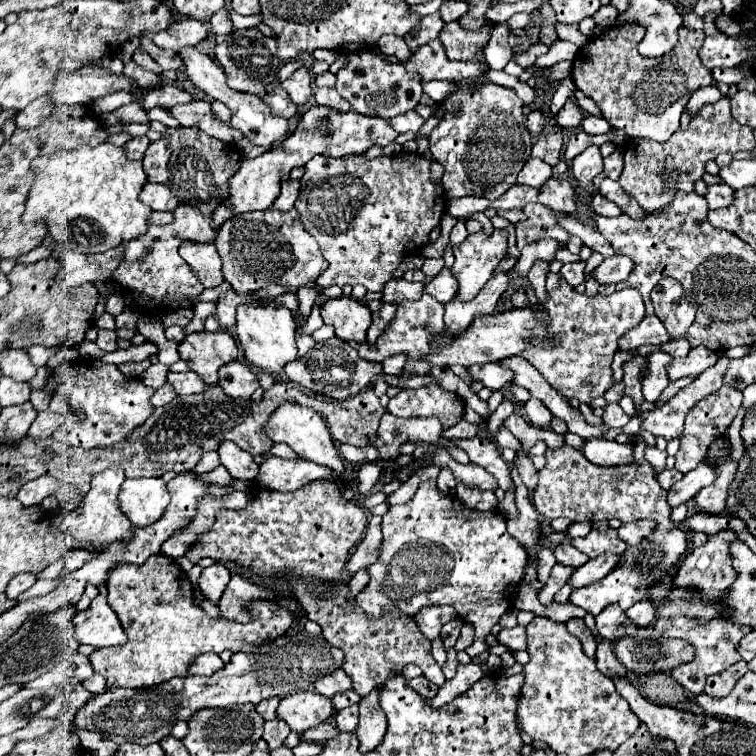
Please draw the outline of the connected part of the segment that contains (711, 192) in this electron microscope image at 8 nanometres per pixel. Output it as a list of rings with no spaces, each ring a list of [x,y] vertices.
[[[713,184],[713,186],[707,186],[705,200],[707,200],[707,204],[709,204],[709,210],[725,208],[725,206],[729,206],[731,200],[733,200],[733,190],[731,190],[727,184]]]

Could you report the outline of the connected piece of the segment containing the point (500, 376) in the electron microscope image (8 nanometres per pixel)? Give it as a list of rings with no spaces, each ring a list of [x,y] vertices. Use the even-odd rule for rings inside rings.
[[[489,362],[489,364],[477,364],[469,368],[473,380],[481,380],[487,388],[491,390],[501,390],[505,386],[513,384],[513,374],[509,372],[509,368],[503,368],[497,362]]]

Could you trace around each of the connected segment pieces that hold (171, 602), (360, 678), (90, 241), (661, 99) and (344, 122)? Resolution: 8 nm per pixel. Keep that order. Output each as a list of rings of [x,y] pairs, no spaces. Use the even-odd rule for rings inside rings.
[[[163,554],[151,556],[143,566],[121,564],[111,572],[107,590],[107,602],[119,616],[129,638],[123,646],[99,648],[89,654],[93,670],[107,678],[109,688],[149,688],[175,676],[187,676],[187,668],[205,652],[253,652],[253,648],[285,636],[293,624],[293,614],[271,600],[249,602],[247,608],[251,608],[253,614],[249,622],[207,616],[205,610],[195,604],[193,586],[187,574],[173,558]]]
[[[309,482],[295,492],[271,492],[269,488],[253,486],[251,492],[253,500],[245,508],[221,510],[209,532],[197,536],[197,540],[189,544],[185,556],[191,562],[193,558],[199,560],[205,556],[221,562],[233,562],[259,578],[287,578],[287,582],[291,584],[291,592],[295,594],[295,600],[303,606],[307,618],[323,628],[323,636],[329,644],[345,652],[343,670],[351,676],[353,690],[359,696],[367,696],[371,690],[379,688],[379,684],[383,684],[389,674],[399,672],[407,662],[417,664],[423,670],[425,678],[429,678],[437,686],[443,686],[445,676],[441,672],[441,666],[431,656],[431,642],[421,634],[413,618],[403,616],[403,612],[395,608],[383,612],[383,618],[371,620],[367,612],[357,606],[355,598],[349,596],[351,574],[345,570],[345,564],[349,560],[351,548],[355,548],[363,538],[365,510],[359,504],[345,500],[341,490],[333,482]],[[313,580],[319,586],[311,586]]]
[[[109,142],[99,144],[95,148],[81,144],[75,150],[59,150],[49,156],[39,156],[31,162],[31,166],[35,170],[35,182],[25,202],[23,222],[45,222],[49,234],[65,248],[71,248],[81,254],[97,254],[117,248],[121,242],[129,242],[147,232],[151,208],[147,208],[139,200],[139,192],[147,176],[143,172],[141,162],[129,160],[123,148],[113,146]]]
[[[623,24],[623,28],[611,26],[609,30],[587,42],[575,56],[571,78],[575,86],[589,96],[603,116],[621,128],[629,138],[651,138],[665,142],[679,128],[681,112],[691,94],[713,82],[711,70],[703,68],[699,60],[699,48],[703,44],[703,30],[679,28],[677,46],[663,58],[639,56],[638,44],[646,28],[639,24]]]
[[[313,106],[309,112],[303,114],[295,132],[287,136],[279,146],[267,150],[265,154],[253,160],[243,160],[241,168],[231,178],[231,196],[223,200],[225,204],[219,204],[219,208],[215,210],[215,216],[211,218],[213,228],[219,230],[223,222],[231,220],[231,216],[271,208],[279,196],[281,178],[289,174],[291,168],[305,166],[313,156],[323,154],[331,158],[343,158],[347,154],[365,154],[375,144],[389,146],[391,142],[395,142],[397,136],[399,134],[383,118],[361,116],[357,112],[335,112],[325,106]]]

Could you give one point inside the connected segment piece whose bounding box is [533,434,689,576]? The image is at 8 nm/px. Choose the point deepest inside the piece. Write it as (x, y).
(569, 485)

